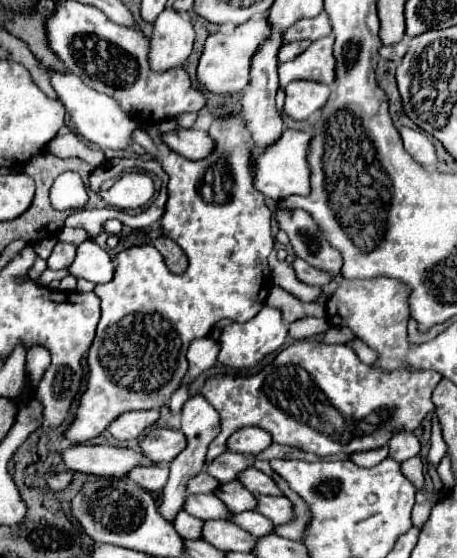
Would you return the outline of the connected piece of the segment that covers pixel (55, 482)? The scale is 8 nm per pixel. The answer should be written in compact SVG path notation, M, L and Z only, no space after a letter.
M65 471L65 473L57 473L57 475L51 475L47 479L47 485L53 489L53 491L59 491L59 489L65 489L71 481L71 473Z

